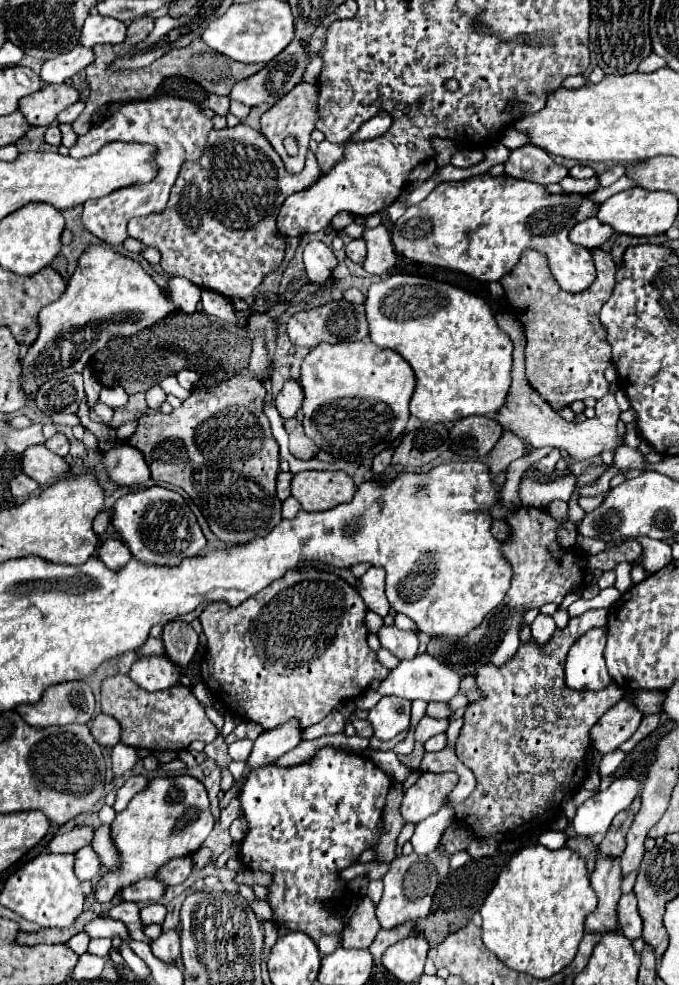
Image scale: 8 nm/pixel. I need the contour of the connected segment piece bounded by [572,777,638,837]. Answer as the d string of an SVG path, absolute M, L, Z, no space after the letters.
M620 777L616 779L608 789L598 791L590 799L586 799L572 821L572 827L578 835L596 835L606 833L614 815L626 809L638 793L638 781L632 777Z

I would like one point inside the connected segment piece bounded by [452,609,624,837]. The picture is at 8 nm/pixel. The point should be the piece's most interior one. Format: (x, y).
(527, 740)

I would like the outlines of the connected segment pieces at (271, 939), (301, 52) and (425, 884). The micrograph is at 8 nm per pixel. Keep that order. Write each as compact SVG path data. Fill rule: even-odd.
M264 920L264 950L270 950L279 937L278 928L270 921Z
M296 37L278 57L276 61L270 61L266 63L266 67L262 67L258 73L254 73L252 77L248 79L242 79L238 81L234 87L232 87L232 93L230 93L230 99L236 99L248 107L254 107L254 105L260 105L260 103L276 103L276 99L284 97L296 83L302 81L302 75L306 71L306 65L310 61L310 53L306 51L306 45L300 43L300 39Z
M410 853L410 855L402 855L396 857L390 863L388 873L382 877L384 881L384 895L380 899L380 903L376 905L376 917L382 925L382 929L392 929L404 921L418 921L422 917L426 917L430 913L430 905L432 905L432 897L436 891L436 881L438 873L434 863L428 859L428 855L418 855L418 853Z

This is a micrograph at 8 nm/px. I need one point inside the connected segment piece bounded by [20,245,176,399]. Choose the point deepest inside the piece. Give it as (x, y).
(110, 294)

